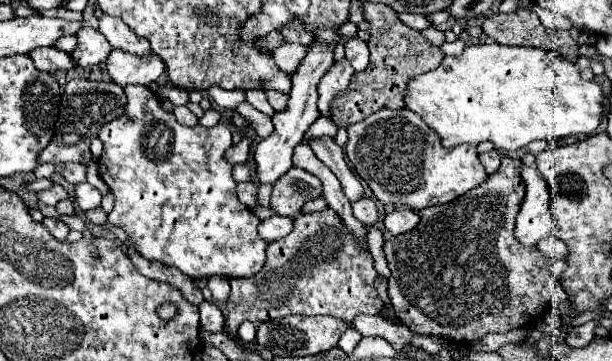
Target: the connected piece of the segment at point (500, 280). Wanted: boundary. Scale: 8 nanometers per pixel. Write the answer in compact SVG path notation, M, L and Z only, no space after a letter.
M505 156L499 170L483 184L449 204L420 210L420 222L411 232L385 242L391 270L389 300L411 332L423 336L447 336L457 344L467 344L489 332L509 332L529 326L547 311L548 305L541 303L539 298L551 276L549 266L553 260L535 246L523 246L513 236L515 214L525 198L525 182L519 174L519 166L521 160Z

